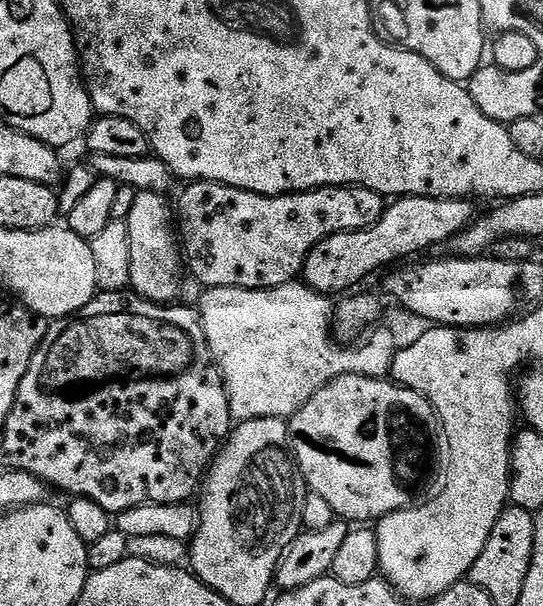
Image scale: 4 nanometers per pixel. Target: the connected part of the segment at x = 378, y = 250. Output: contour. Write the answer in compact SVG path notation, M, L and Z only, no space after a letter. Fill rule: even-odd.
M421 196L399 197L385 207L382 218L378 218L374 226L357 232L334 234L318 242L318 246L314 246L314 250L310 250L310 254L304 259L303 283L329 298L351 293L359 289L356 287L367 276L380 271L383 273L404 262L399 260L404 260L407 256L416 256L427 248L436 248L439 244L447 245L472 223L472 204L473 201L468 198L439 200Z

